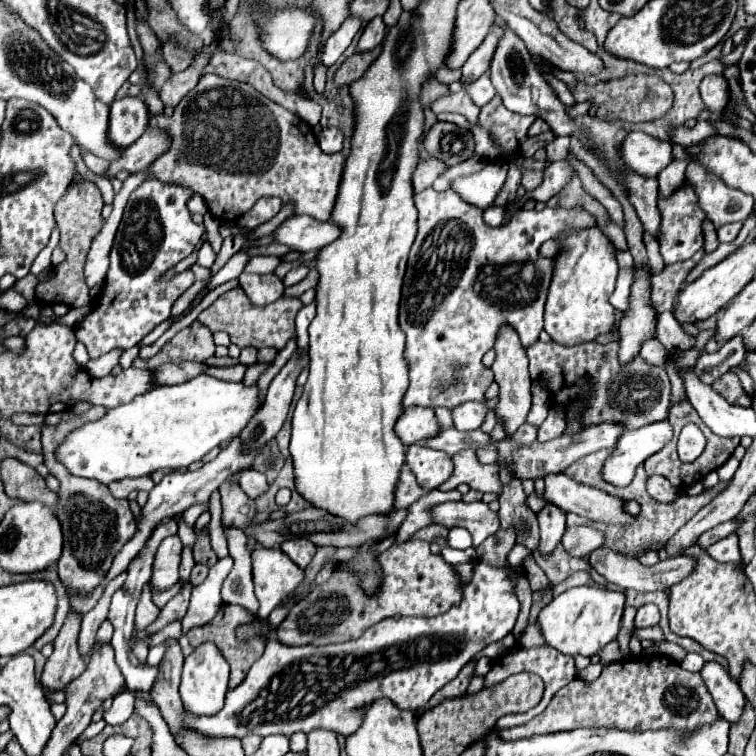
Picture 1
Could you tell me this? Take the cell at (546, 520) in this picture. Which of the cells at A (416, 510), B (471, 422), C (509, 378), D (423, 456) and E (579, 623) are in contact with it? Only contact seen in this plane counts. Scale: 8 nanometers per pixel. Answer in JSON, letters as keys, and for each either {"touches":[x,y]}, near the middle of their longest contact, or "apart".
{"A":"apart","B":"apart","C":"apart","D":"apart","E":"apart"}

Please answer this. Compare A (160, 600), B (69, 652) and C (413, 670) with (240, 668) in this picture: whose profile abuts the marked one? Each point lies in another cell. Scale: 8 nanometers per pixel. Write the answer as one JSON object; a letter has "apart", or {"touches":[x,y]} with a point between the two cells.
{"A":"apart","B":"apart","C":{"touches":[250,666]}}

